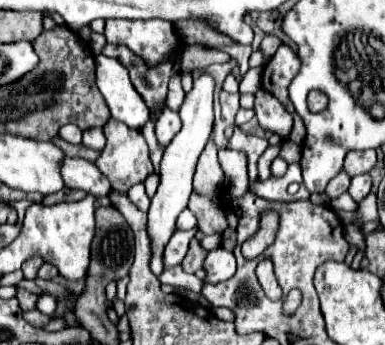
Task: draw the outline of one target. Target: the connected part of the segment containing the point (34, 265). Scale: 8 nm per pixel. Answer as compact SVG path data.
M32 256L30 260L26 260L26 262L22 264L22 272L24 272L24 278L26 278L26 280L34 280L42 264L44 264L44 260L42 260L40 256Z

